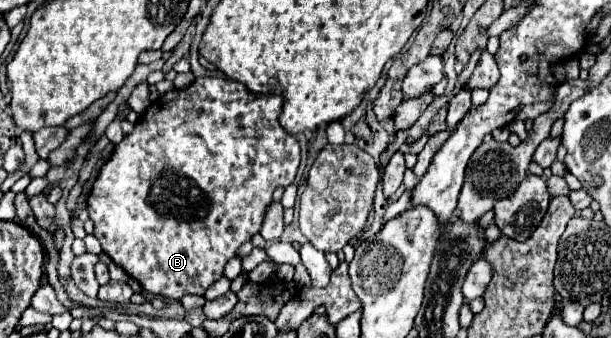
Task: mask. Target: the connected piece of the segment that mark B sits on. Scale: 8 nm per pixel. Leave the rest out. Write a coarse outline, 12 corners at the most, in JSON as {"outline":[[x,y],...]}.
{"outline":[[200,77],[86,203],[142,291],[202,295],[294,183],[280,95]]}

